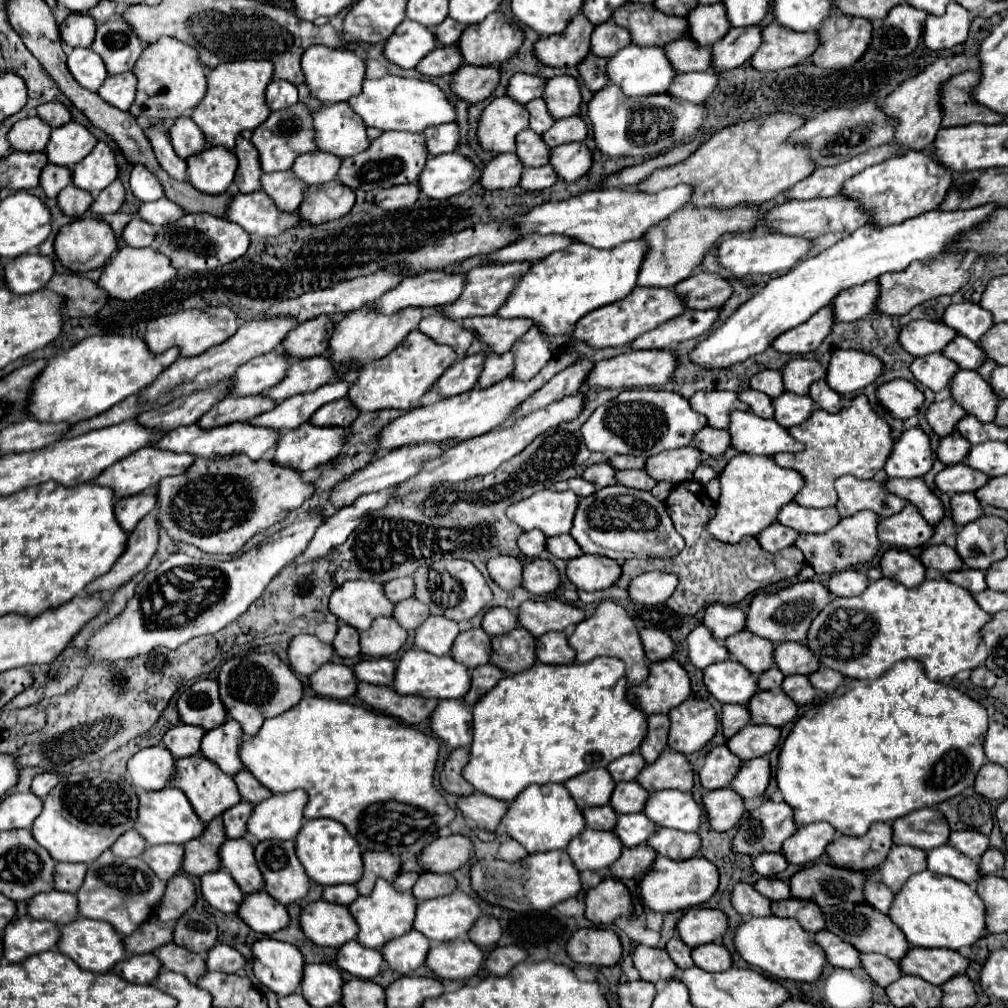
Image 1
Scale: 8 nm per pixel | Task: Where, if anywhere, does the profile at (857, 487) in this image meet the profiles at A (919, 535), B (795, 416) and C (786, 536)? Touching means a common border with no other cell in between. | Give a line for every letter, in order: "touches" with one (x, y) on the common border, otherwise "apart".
A: touches (894, 514)
B: apart
C: apart

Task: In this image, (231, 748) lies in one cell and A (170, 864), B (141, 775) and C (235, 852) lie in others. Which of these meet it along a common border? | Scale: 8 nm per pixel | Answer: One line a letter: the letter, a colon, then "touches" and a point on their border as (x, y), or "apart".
A: apart
B: apart
C: apart

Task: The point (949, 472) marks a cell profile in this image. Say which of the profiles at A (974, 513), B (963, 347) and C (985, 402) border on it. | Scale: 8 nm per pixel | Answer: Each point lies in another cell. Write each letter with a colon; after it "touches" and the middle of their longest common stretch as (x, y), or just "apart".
A: touches (962, 492)
B: apart
C: apart

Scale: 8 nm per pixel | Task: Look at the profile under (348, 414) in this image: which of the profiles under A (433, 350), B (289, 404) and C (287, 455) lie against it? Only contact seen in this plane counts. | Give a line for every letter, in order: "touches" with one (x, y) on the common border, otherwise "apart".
A: touches (353, 403)
B: touches (325, 404)
C: touches (328, 425)

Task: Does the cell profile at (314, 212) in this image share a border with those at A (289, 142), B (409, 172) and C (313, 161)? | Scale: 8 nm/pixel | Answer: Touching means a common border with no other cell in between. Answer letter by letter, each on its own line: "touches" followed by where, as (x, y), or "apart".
A: apart
B: touches (345, 184)
C: touches (320, 184)

